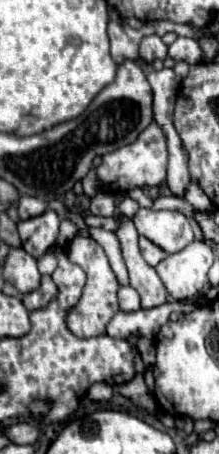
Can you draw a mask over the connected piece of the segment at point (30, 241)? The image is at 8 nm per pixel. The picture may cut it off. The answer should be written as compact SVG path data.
M45 211L45 215L37 215L37 219L27 219L17 223L17 231L23 243L23 249L35 259L41 257L51 245L57 241L59 217L55 211Z

